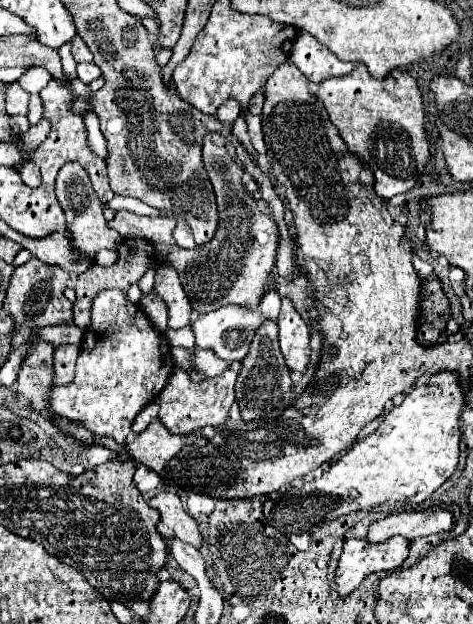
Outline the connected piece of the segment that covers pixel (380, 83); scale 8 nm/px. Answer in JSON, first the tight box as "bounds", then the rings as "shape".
{"bounds":[317,64,429,198],"shape":[[[357,64],[355,70],[343,78],[329,78],[319,84],[317,90],[319,100],[329,112],[331,122],[339,128],[341,138],[345,140],[351,154],[359,156],[375,174],[375,192],[381,198],[393,198],[395,194],[409,192],[417,184],[417,172],[423,174],[429,166],[429,140],[425,130],[425,114],[423,114],[423,94],[413,76],[405,70],[395,70],[389,78],[377,80],[373,78],[363,64]]]}

